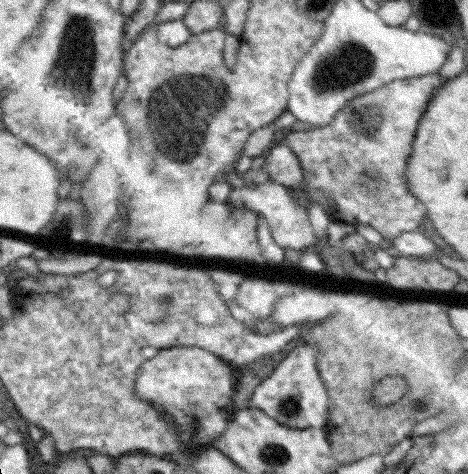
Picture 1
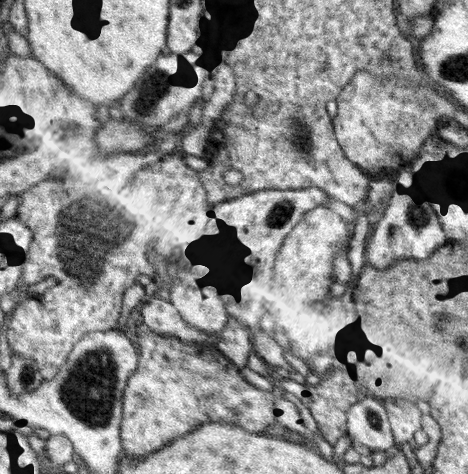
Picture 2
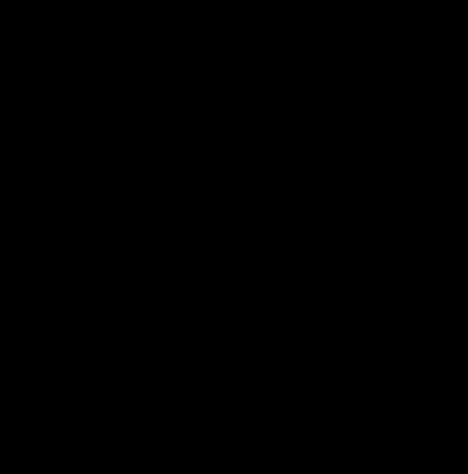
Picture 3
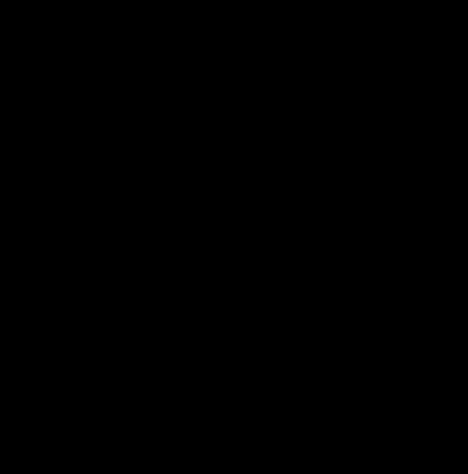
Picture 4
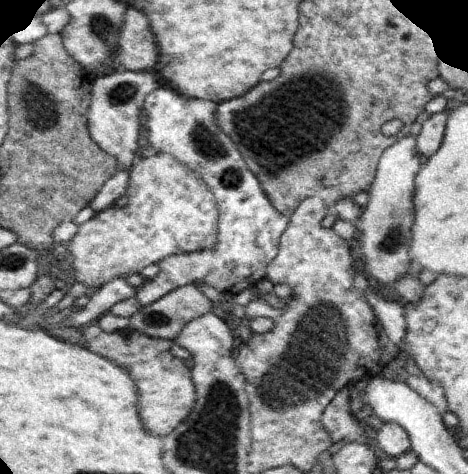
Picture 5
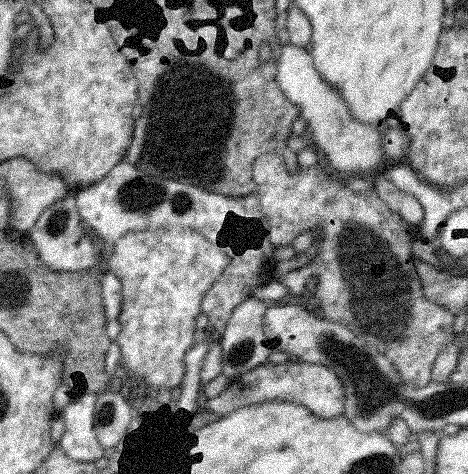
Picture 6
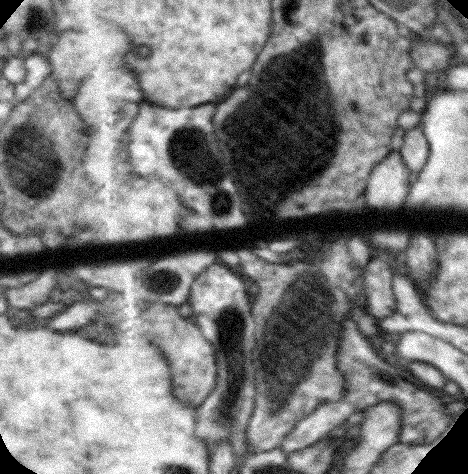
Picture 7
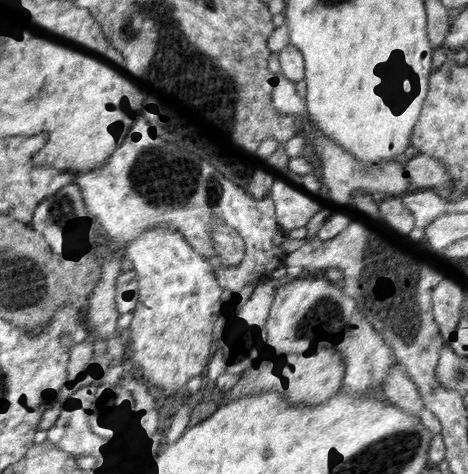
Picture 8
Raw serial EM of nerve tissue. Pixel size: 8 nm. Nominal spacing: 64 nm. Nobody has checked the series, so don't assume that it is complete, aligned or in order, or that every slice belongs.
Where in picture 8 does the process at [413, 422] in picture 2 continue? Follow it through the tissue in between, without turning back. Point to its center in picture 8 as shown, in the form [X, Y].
[72, 433]

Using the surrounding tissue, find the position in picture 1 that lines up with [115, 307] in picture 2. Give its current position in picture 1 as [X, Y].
[266, 120]

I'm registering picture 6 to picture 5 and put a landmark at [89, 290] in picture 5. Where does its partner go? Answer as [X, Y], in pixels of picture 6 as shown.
[172, 381]

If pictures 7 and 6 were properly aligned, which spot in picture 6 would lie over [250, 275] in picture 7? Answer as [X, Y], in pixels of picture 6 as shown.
[303, 291]

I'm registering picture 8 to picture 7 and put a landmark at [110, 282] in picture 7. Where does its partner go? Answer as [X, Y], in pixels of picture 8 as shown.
[189, 369]

